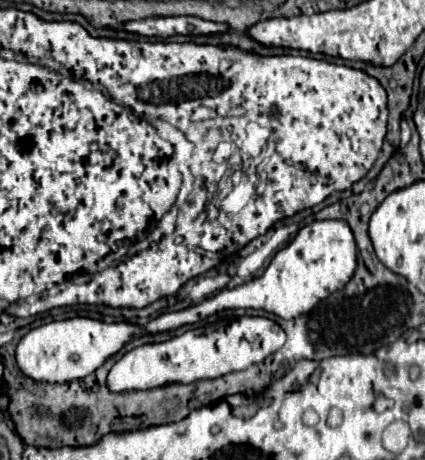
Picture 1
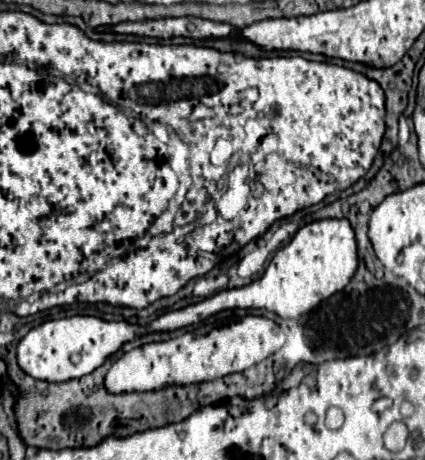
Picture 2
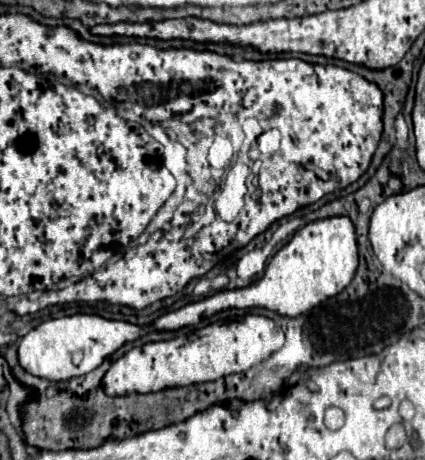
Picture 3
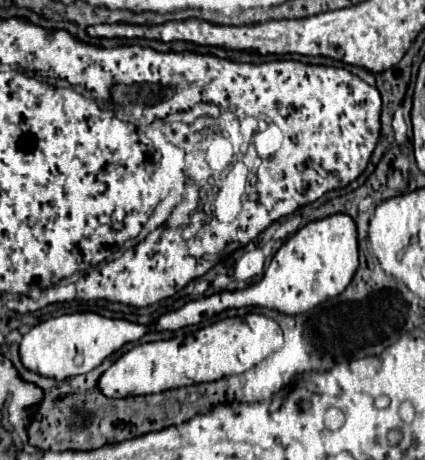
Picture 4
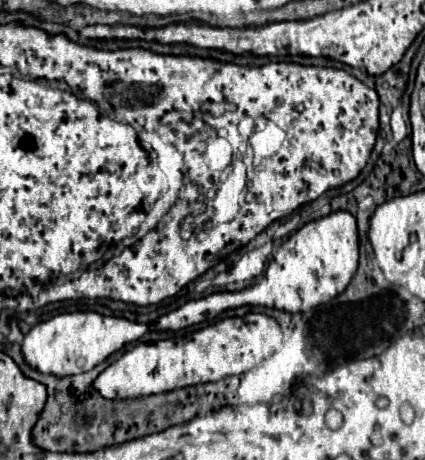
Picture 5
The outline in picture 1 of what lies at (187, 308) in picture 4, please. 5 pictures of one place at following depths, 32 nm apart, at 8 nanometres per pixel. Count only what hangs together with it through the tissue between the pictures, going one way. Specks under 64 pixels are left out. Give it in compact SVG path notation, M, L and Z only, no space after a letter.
M322 220L304 226L296 238L284 246L268 264L260 278L254 278L244 284L246 296L240 296L242 288L224 288L216 296L206 298L204 302L190 306L186 310L167 312L149 322L149 334L176 330L184 324L196 324L202 318L208 318L226 308L254 308L272 312L284 320L298 318L310 312L320 300L332 292L344 288L356 270L356 242L352 230L344 220Z

